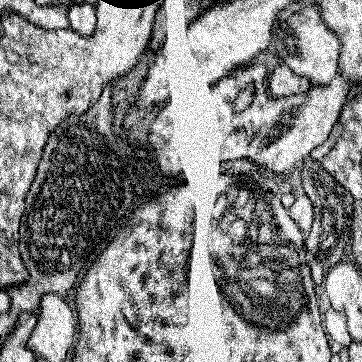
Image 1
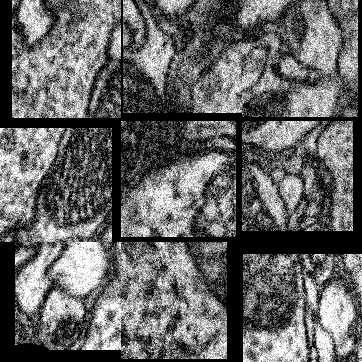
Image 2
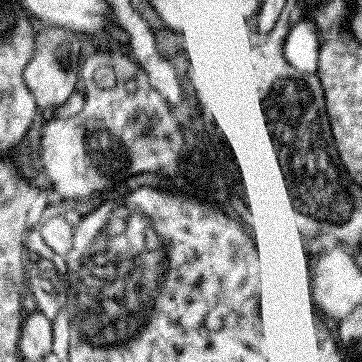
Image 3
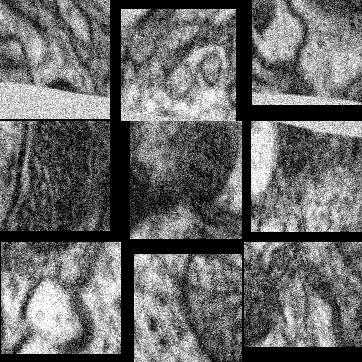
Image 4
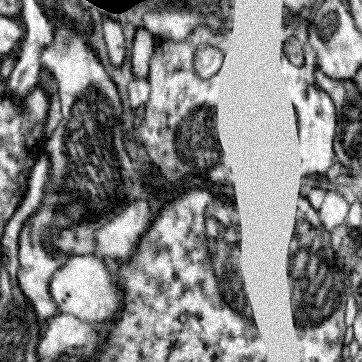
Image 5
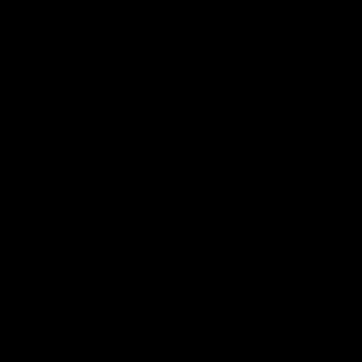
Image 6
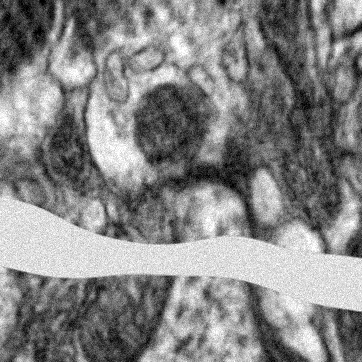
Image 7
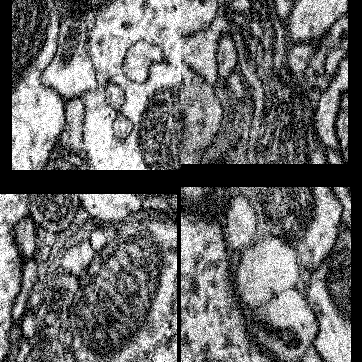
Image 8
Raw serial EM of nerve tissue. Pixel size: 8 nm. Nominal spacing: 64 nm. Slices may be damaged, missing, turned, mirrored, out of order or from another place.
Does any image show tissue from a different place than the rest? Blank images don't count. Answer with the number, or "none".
none

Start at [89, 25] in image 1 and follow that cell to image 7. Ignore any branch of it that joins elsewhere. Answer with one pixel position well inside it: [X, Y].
[254, 37]

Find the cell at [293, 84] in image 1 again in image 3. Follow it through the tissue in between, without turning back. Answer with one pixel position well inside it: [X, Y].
[75, 104]

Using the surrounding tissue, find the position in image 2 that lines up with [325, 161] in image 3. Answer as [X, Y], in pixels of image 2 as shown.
[75, 154]

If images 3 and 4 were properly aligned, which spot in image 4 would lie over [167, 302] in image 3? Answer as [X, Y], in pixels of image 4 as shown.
[188, 341]

